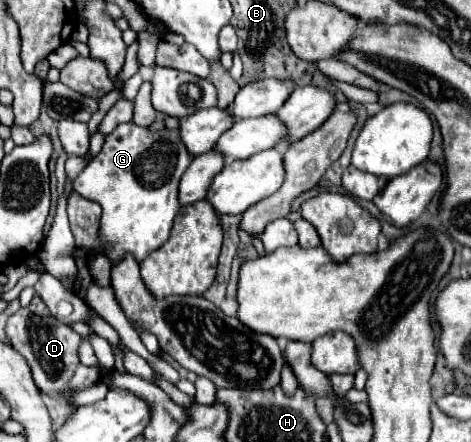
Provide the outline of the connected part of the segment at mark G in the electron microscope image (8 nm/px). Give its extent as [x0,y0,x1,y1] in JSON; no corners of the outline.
[72,122,192,264]

